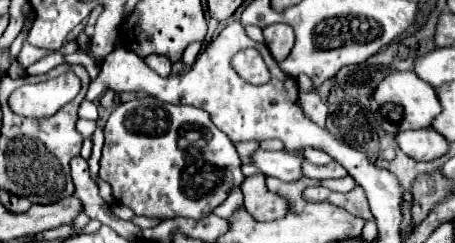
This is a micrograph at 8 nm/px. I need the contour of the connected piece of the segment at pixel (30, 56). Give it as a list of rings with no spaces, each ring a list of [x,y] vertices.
[[[26,41],[24,43],[24,47],[22,47],[22,51],[20,51],[20,55],[18,55],[18,63],[26,69],[26,67],[30,67],[32,63],[36,63],[38,59],[42,59],[42,57],[46,57],[48,53],[44,53],[42,49],[32,49],[32,45]]]

